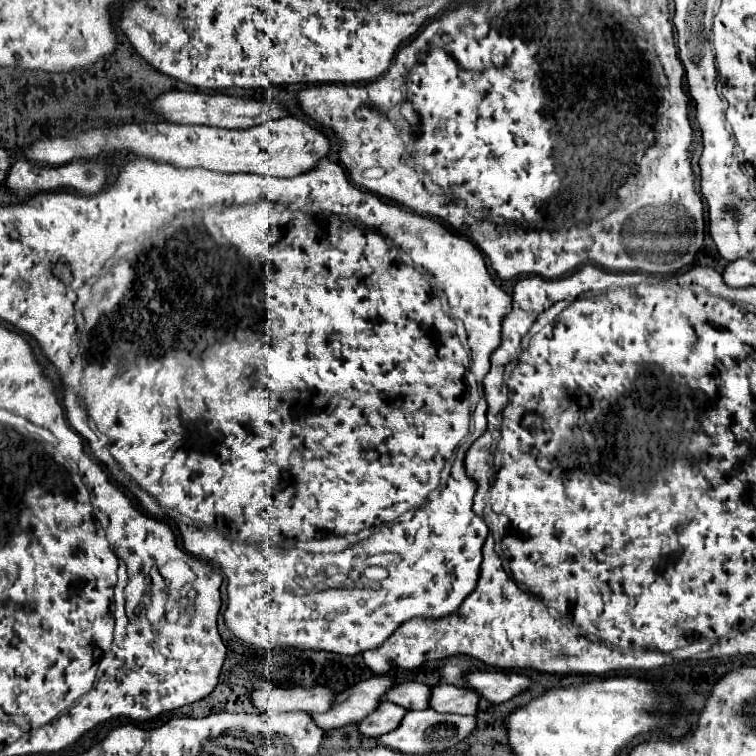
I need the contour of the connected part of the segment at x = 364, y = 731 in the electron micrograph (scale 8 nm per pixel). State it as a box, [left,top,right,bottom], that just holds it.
[357,703,407,737]

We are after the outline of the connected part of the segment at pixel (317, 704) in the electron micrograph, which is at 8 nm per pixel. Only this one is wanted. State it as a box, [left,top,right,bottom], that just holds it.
[249,683,335,713]

